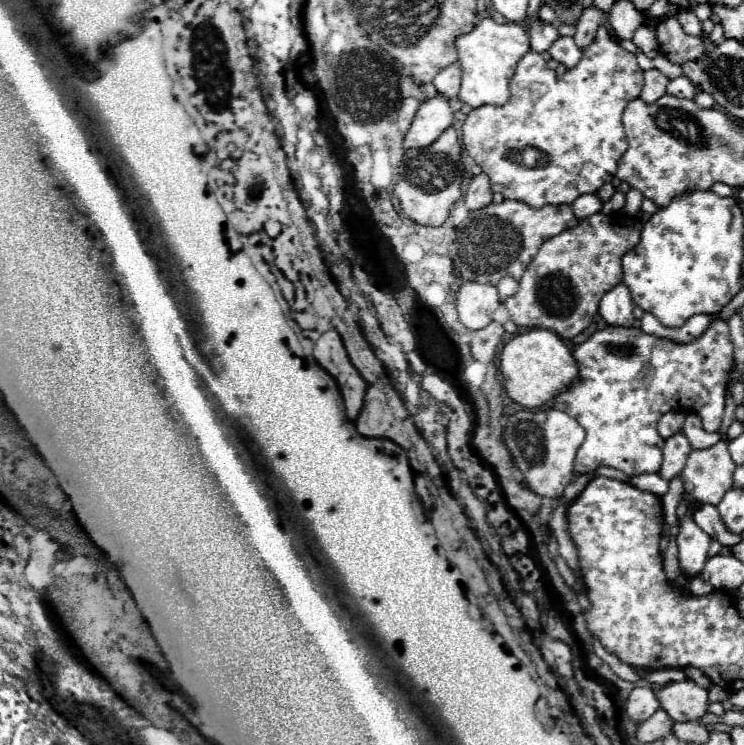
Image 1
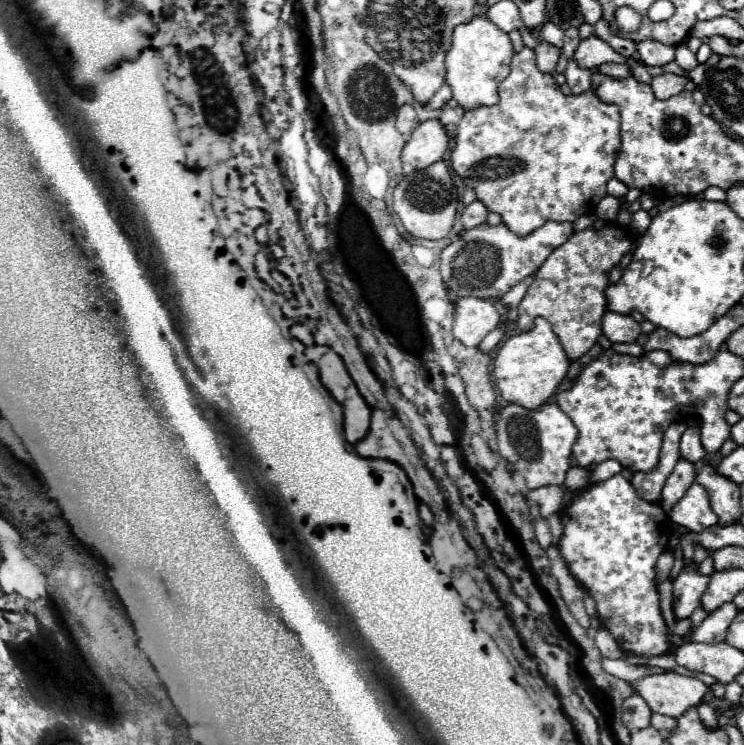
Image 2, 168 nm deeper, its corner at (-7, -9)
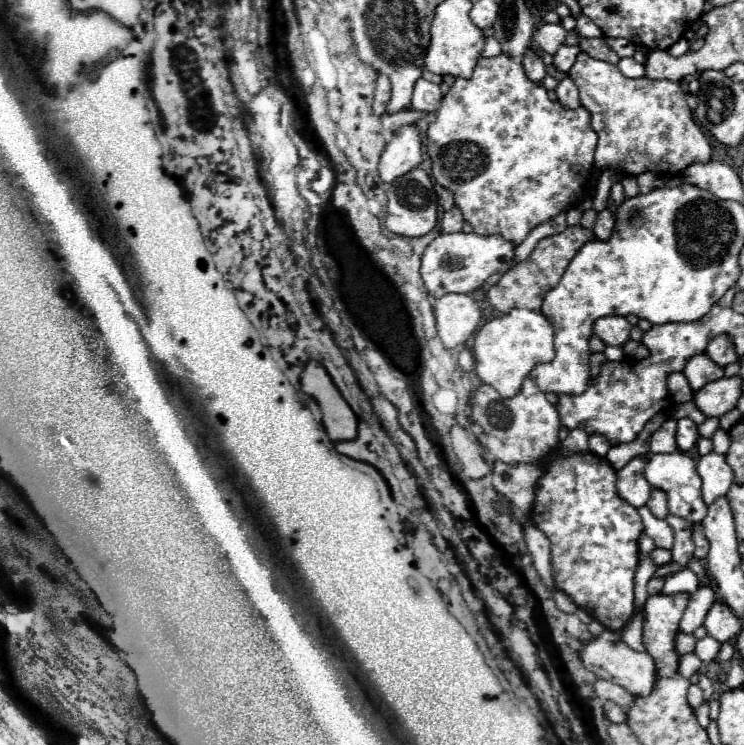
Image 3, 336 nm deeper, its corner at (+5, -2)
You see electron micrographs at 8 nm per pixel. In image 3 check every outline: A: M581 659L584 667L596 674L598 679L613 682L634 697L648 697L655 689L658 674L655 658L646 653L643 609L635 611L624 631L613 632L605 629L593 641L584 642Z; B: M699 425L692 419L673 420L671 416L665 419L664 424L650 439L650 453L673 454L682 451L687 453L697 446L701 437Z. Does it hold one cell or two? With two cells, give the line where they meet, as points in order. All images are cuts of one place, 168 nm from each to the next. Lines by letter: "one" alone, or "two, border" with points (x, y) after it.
A: two, border (621, 632), (621, 639), (629, 647), (645, 653)
B: two, border (677, 421), (675, 436), (679, 450)

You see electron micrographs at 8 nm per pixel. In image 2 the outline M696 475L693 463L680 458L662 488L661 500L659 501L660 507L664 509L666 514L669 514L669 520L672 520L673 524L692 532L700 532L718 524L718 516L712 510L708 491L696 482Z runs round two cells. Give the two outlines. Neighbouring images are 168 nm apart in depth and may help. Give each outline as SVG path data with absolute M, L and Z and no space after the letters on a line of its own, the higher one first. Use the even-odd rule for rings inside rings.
M680 458L677 461L672 474L668 476L661 492L660 507L669 514L673 506L685 495L689 486L695 481L696 471L693 463Z
M696 480L670 510L669 520L692 532L700 532L718 524L718 516L712 510L708 491Z

